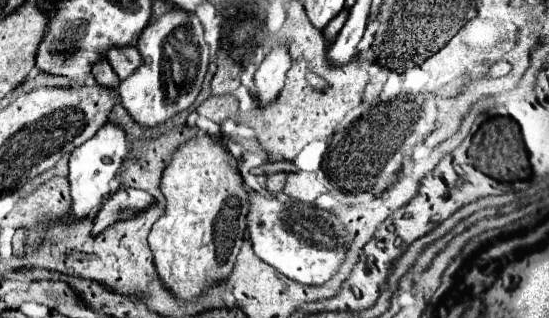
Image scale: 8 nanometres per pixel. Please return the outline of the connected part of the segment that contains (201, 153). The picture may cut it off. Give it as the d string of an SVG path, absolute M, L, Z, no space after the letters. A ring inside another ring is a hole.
M196 135L186 143L182 143L162 171L160 191L166 199L166 207L164 215L152 225L148 243L150 249L154 251L156 271L162 277L162 281L178 297L190 301L196 295L200 295L208 285L214 285L230 275L246 231L246 215L250 211L248 191L244 189L242 175L232 165L232 153L224 145L224 139L218 135L202 135L202 137Z

